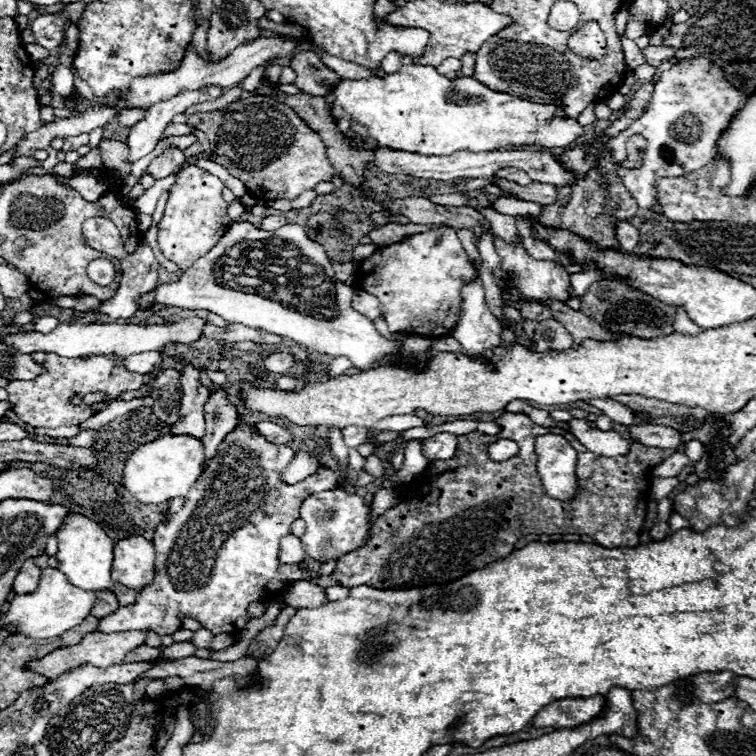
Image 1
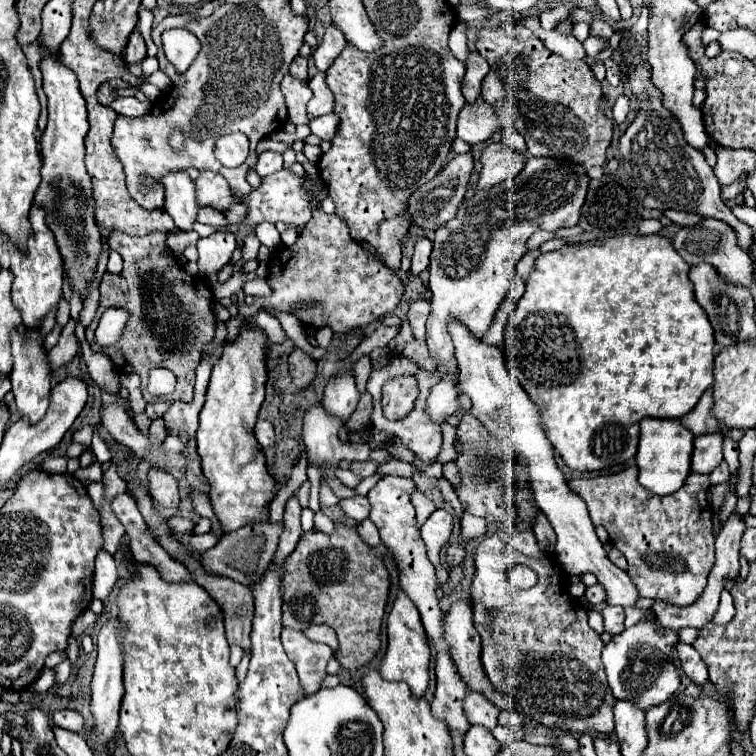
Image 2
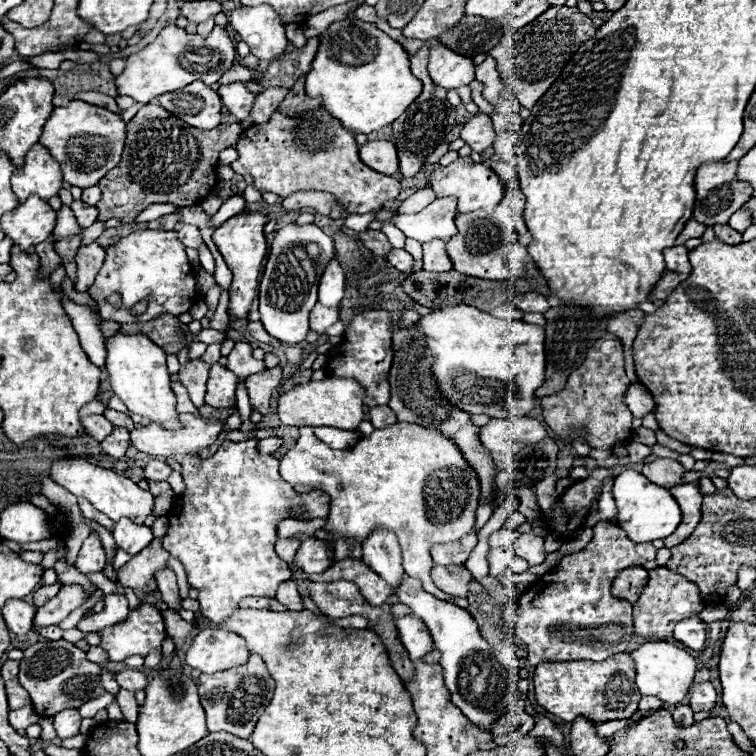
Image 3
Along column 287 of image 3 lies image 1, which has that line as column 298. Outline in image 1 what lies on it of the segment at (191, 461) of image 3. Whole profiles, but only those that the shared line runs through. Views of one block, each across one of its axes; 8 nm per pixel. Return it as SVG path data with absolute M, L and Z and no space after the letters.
M242 422L242 424L238 424L232 432L228 432L226 438L222 440L222 444L220 444L218 450L216 450L216 456L208 462L206 470L202 472L200 480L196 480L196 484L190 488L188 496L184 496L184 498L172 498L172 500L170 500L170 508L168 508L164 520L158 524L158 528L156 528L156 532L154 532L154 538L152 538L154 550L156 550L156 576L154 576L154 582L148 584L148 586L140 592L140 596L136 598L136 602L134 602L132 606L122 606L122 608L116 610L112 616L104 616L104 618L100 620L100 624L98 624L98 632L102 632L102 634L112 634L112 632L124 632L124 630L154 630L156 634L162 636L162 634L172 634L172 632L180 630L180 616L184 616L184 618L194 618L194 620L198 620L198 622L200 622L204 628L208 628L212 634L220 634L220 632L230 632L230 634L232 634L232 632L238 632L238 630L242 630L242 628L246 626L246 622L248 622L248 612L246 612L246 610L248 610L248 604L256 602L256 600L259 600L267 593L280 594L280 592L284 592L284 590L286 590L292 582L296 582L296 580L306 580L306 578L310 576L306 566L300 566L300 564L282 564L282 562L278 560L280 538L288 536L290 524L292 524L296 518L300 518L300 506L302 506L302 502L304 502L308 496L312 496L312 494L338 488L338 476L336 476L334 470L330 470L330 468L326 468L326 466L318 466L316 474L304 478L302 482L292 484L292 486L290 486L290 484L284 484L280 476L282 476L282 470L292 462L292 458L294 458L294 450L292 450L290 446L276 446L276 444L268 442L264 436L258 434L258 430L256 430L254 424Z

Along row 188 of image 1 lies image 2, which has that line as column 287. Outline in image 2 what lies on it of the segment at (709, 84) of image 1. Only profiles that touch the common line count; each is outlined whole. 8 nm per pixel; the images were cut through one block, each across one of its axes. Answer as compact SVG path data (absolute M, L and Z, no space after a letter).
M282 628L282 646L288 658L296 664L304 694L320 690L320 682L326 678L326 664L334 656L330 646L312 642L304 632L294 628Z

